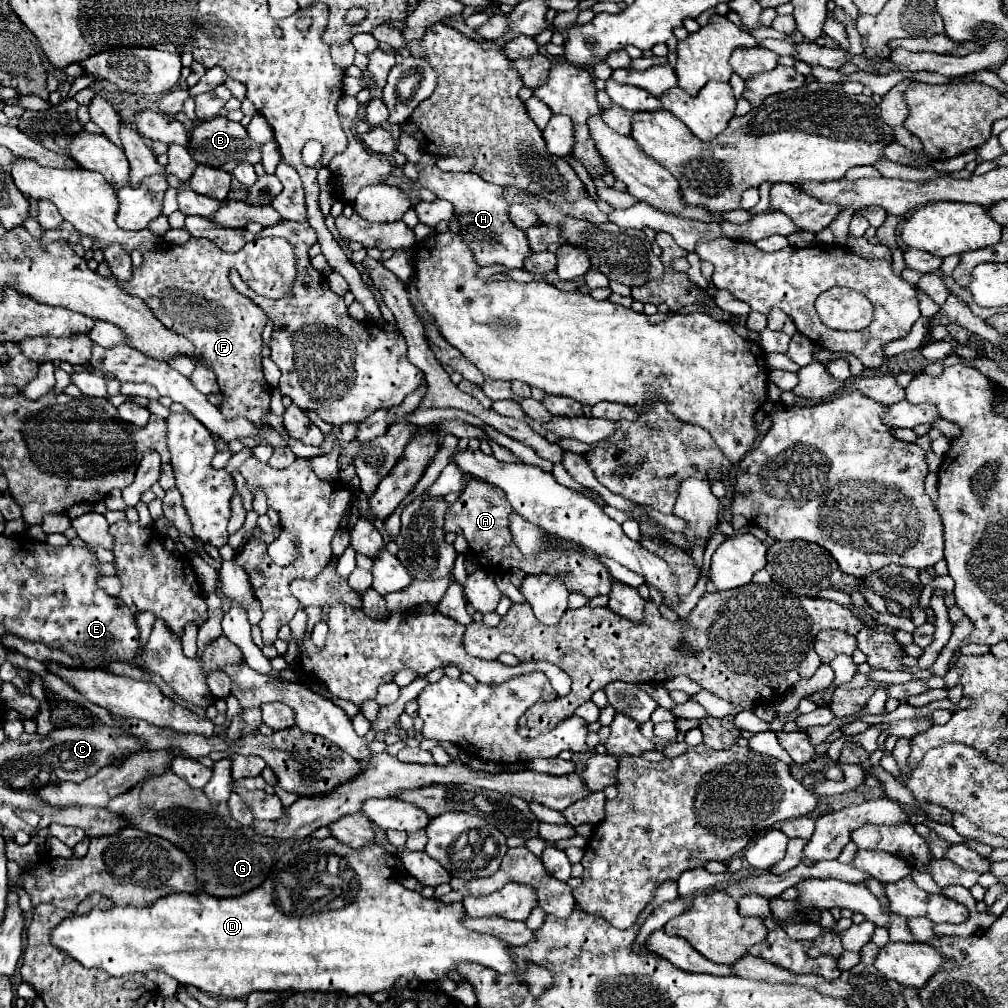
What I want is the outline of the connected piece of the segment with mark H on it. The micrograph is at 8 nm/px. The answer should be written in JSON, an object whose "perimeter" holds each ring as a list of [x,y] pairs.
{"perimeter":[[[422,154],[418,166],[418,182],[432,190],[438,198],[454,204],[454,212],[460,214],[460,232],[466,236],[466,244],[474,250],[474,258],[480,266],[502,264],[506,268],[524,268],[524,258],[530,254],[526,244],[526,236],[520,228],[514,228],[510,220],[506,220],[508,204],[502,200],[502,188],[488,184],[474,172],[442,172],[436,166],[436,156]]]}

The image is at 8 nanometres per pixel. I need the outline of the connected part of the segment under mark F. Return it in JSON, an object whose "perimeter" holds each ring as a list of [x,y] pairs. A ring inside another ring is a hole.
{"perimeter":[[[190,238],[184,246],[170,246],[164,250],[146,252],[142,266],[132,268],[130,280],[118,280],[114,274],[110,274],[108,278],[116,282],[124,292],[136,294],[138,298],[142,298],[152,310],[152,314],[168,330],[186,336],[194,344],[196,348],[194,360],[200,360],[204,366],[214,370],[218,378],[220,392],[226,398],[222,404],[222,412],[226,412],[226,416],[230,418],[242,416],[246,420],[256,420],[262,424],[264,422],[262,414],[268,410],[270,394],[272,394],[272,388],[266,384],[262,374],[262,364],[260,364],[262,360],[260,334],[268,322],[268,316],[252,300],[248,300],[246,296],[234,290],[234,286],[228,280],[228,272],[232,266],[234,266],[234,256],[222,252],[214,242],[205,238]]]}

